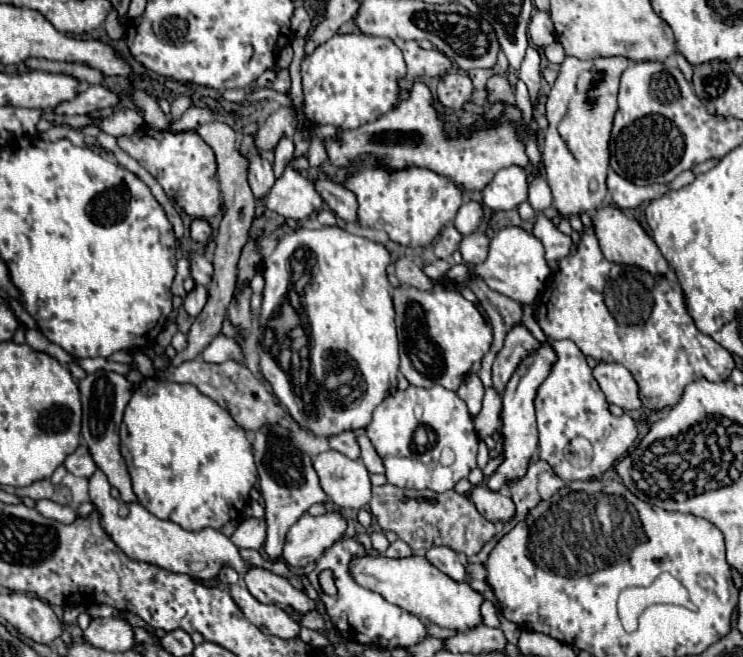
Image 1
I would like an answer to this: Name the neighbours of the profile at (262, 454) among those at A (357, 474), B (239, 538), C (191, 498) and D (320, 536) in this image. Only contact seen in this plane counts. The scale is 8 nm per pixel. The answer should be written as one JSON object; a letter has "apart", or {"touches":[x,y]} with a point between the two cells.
{"A":{"touches":[320,484]},"B":{"touches":[266,531]},"C":{"touches":[254,460]},"D":{"touches":[287,531]}}

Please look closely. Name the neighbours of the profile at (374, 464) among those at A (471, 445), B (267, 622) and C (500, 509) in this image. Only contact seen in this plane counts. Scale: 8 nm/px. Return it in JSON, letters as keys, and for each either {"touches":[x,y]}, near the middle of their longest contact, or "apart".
{"A":{"touches":[376,451]},"B":"apart","C":"apart"}

